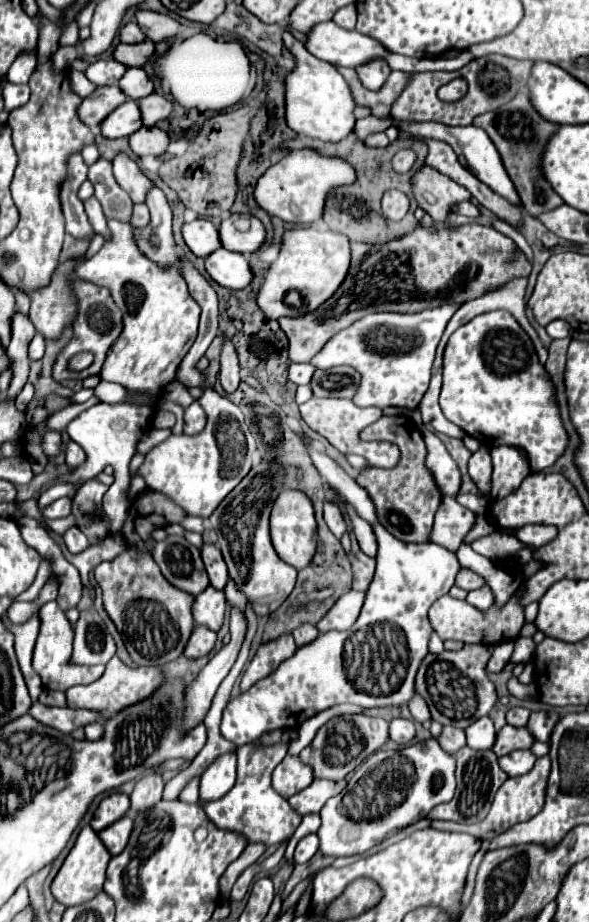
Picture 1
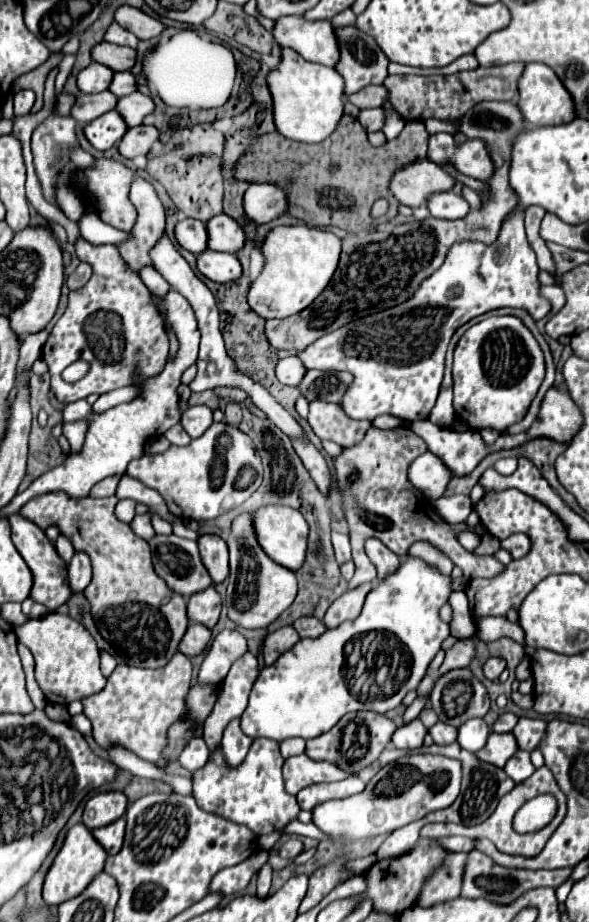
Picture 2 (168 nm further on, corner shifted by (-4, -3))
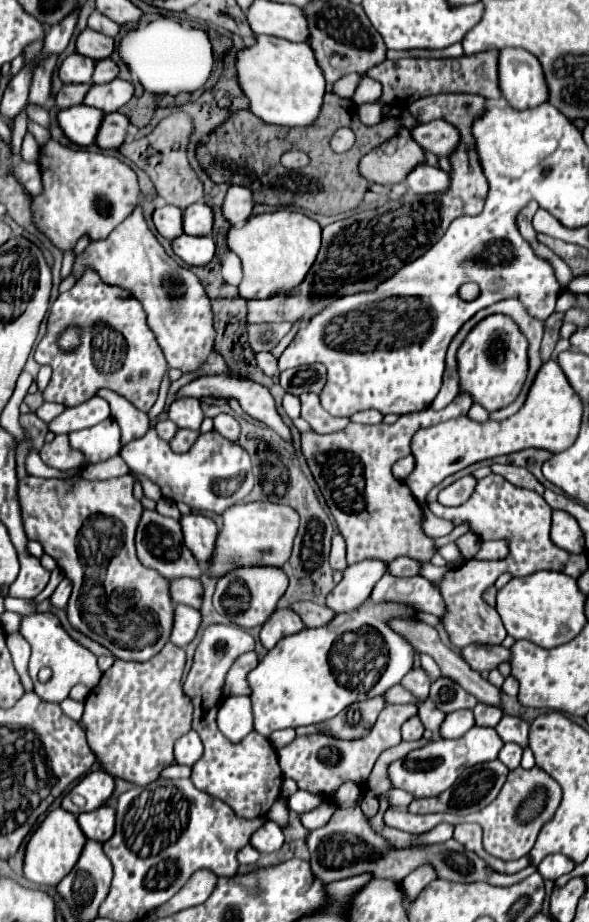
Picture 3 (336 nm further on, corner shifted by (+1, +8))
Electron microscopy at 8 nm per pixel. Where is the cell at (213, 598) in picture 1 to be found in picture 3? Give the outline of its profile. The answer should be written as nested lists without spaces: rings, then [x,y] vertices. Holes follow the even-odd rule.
[[[182,577],[182,579],[172,579],[170,581],[170,597],[178,605],[188,605],[194,609],[200,609],[202,605],[202,585],[198,579]]]

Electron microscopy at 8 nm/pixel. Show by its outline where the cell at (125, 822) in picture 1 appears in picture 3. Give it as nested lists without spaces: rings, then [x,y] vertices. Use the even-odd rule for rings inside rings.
[[[102,805],[100,809],[96,811],[90,811],[90,813],[80,813],[78,815],[78,825],[82,829],[82,833],[88,837],[88,839],[94,839],[94,841],[108,841],[114,833],[114,807],[112,805]]]

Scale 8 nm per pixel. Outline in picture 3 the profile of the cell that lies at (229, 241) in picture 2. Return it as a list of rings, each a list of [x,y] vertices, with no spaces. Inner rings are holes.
[[[194,203],[182,213],[182,229],[186,235],[210,235],[212,209],[206,203]]]

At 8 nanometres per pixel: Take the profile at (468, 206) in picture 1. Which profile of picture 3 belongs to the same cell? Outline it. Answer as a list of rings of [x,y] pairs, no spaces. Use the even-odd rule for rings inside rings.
[[[418,165],[414,167],[406,177],[408,191],[412,193],[440,193],[448,189],[448,173],[444,173],[440,167],[432,165]]]

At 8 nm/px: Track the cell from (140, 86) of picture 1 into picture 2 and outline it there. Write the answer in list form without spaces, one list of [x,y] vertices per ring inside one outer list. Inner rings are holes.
[[[115,72],[115,78],[113,78],[109,90],[117,98],[133,94],[133,92],[137,92],[137,80],[135,80],[135,76],[131,72]]]

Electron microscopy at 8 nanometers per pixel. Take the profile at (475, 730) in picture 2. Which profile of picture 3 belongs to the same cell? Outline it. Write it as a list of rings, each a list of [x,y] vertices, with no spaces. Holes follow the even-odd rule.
[[[468,709],[454,711],[454,713],[446,715],[446,719],[444,719],[442,727],[440,727],[440,737],[444,737],[444,739],[456,739],[456,737],[462,737],[472,727],[474,727],[472,711],[468,711]]]

